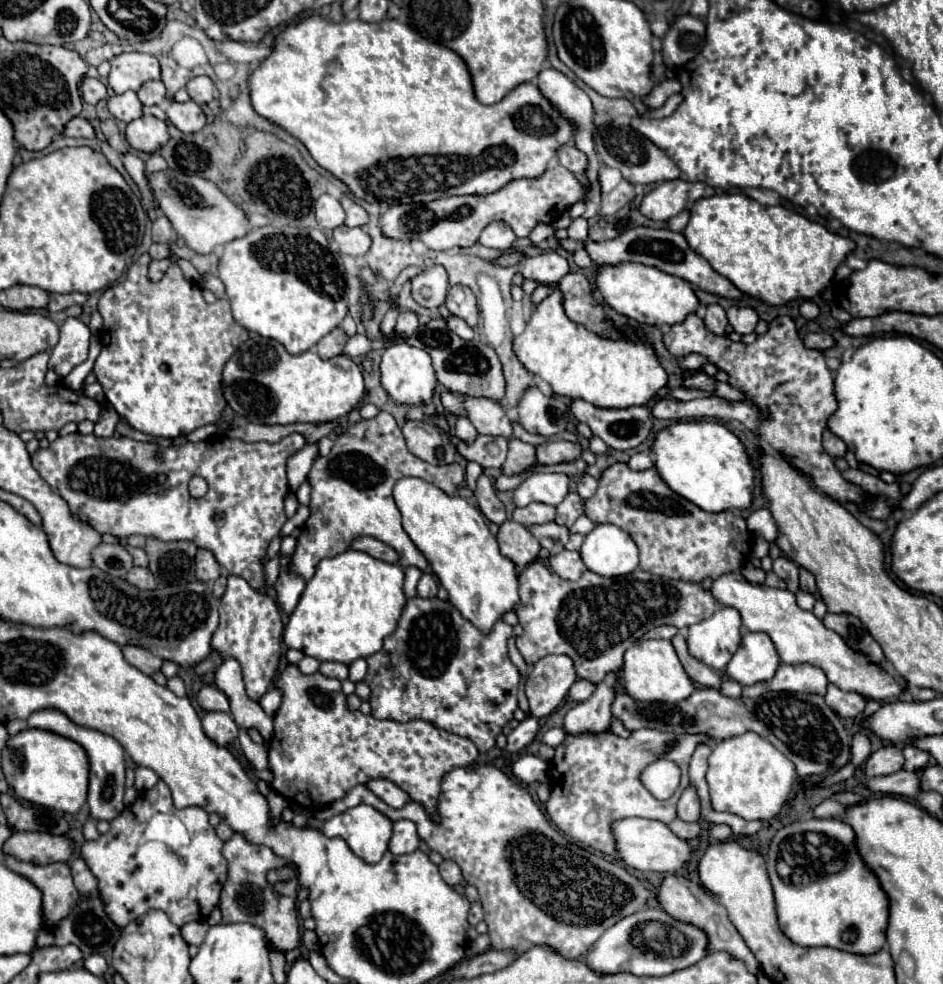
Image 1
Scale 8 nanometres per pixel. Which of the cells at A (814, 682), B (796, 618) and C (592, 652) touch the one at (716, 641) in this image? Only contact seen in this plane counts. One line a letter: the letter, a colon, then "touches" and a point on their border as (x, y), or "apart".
A: apart
B: touches (739, 614)
C: touches (703, 619)

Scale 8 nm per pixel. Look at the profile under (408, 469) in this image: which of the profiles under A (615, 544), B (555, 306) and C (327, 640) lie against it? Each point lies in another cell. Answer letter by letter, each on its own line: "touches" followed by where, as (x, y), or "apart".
A: apart
B: apart
C: touches (326, 558)

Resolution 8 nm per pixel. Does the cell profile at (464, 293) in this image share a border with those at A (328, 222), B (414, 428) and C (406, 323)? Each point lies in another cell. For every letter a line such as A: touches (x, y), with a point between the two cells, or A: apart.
A: apart
B: apart
C: apart

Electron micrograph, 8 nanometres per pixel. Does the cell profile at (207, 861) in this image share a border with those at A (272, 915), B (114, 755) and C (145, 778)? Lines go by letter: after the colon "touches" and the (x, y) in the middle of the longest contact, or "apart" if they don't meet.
A: touches (226, 873)
B: touches (117, 815)
C: touches (151, 787)

